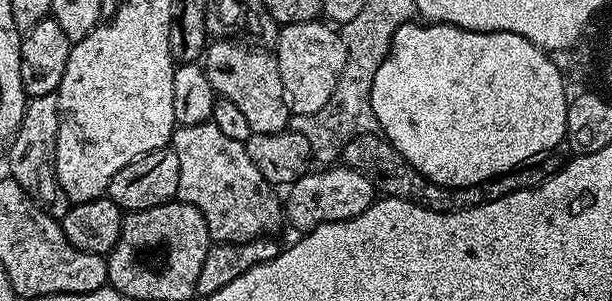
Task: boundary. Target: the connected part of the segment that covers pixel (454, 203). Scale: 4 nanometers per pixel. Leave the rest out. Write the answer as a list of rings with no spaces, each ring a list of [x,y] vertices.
[[[380,133],[360,134],[355,136],[345,145],[340,156],[340,161],[350,170],[357,170],[360,174],[375,176],[375,186],[382,195],[390,198],[408,198],[416,206],[422,206],[428,210],[470,210],[476,206],[482,206],[485,202],[494,202],[503,196],[507,196],[516,190],[527,190],[538,183],[548,180],[552,174],[556,174],[558,163],[541,160],[536,163],[537,174],[529,168],[518,168],[509,171],[508,174],[499,174],[495,178],[488,178],[480,186],[467,186],[464,189],[452,186],[436,186],[428,178],[424,178],[413,165],[404,158],[398,150],[389,143],[389,139]]]

